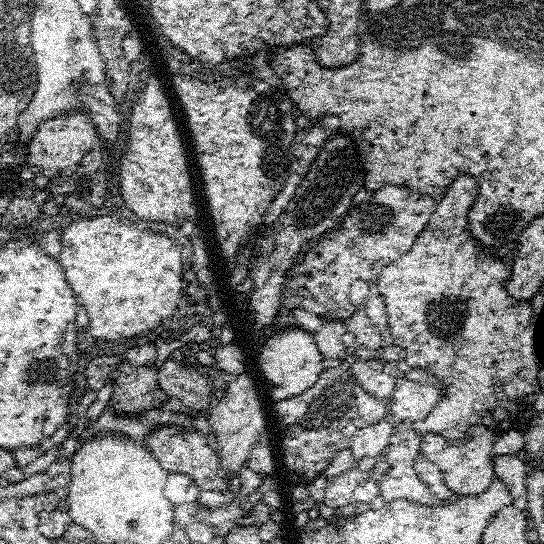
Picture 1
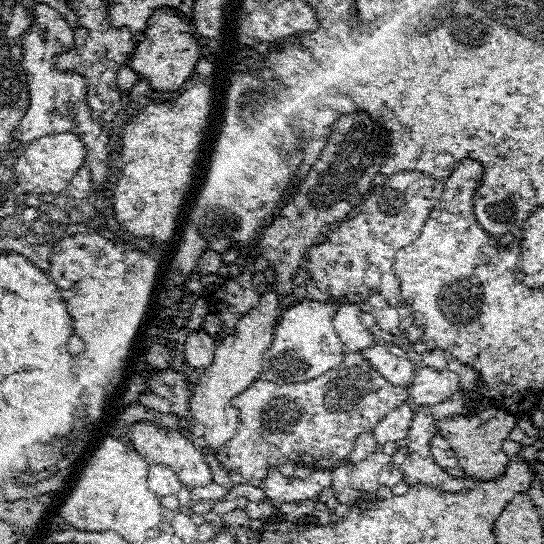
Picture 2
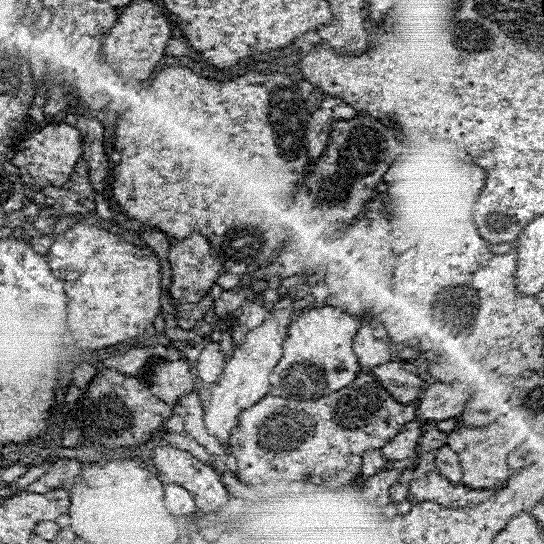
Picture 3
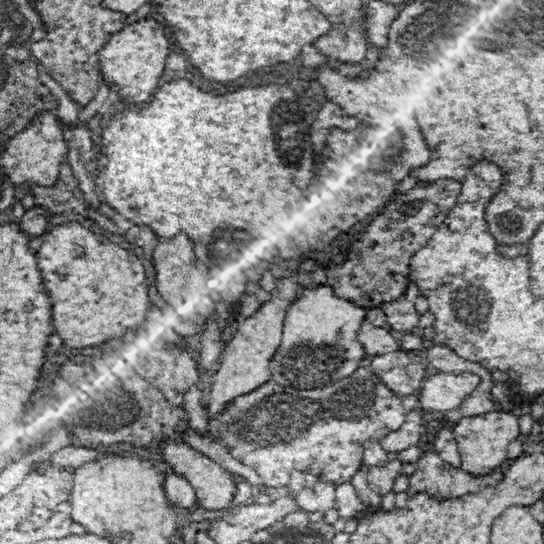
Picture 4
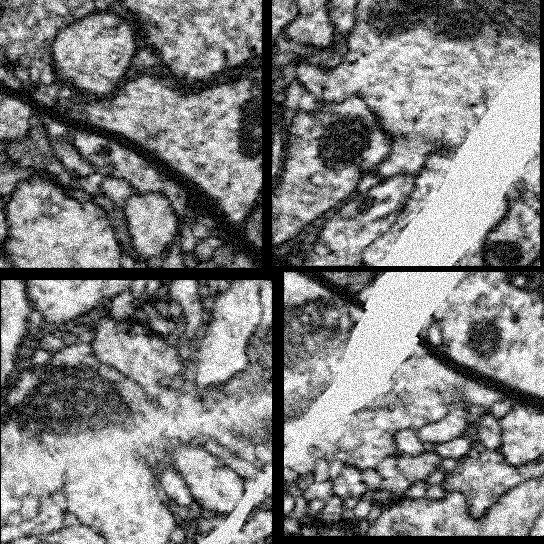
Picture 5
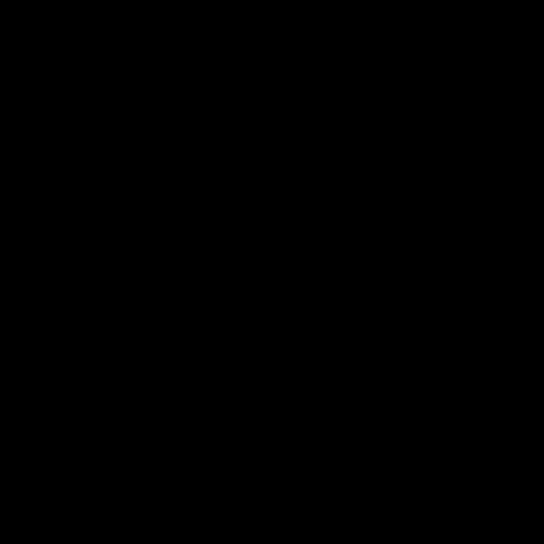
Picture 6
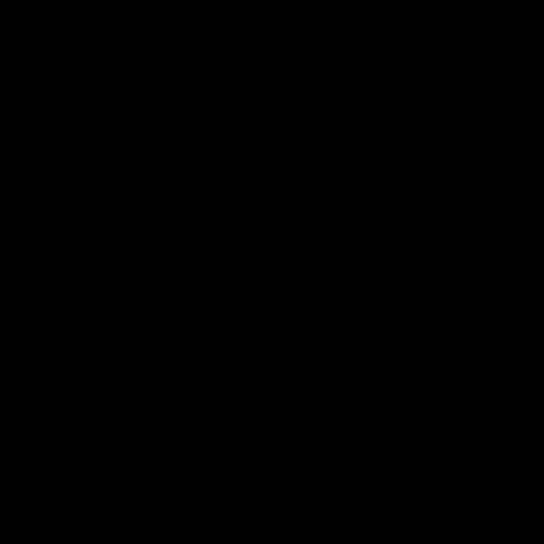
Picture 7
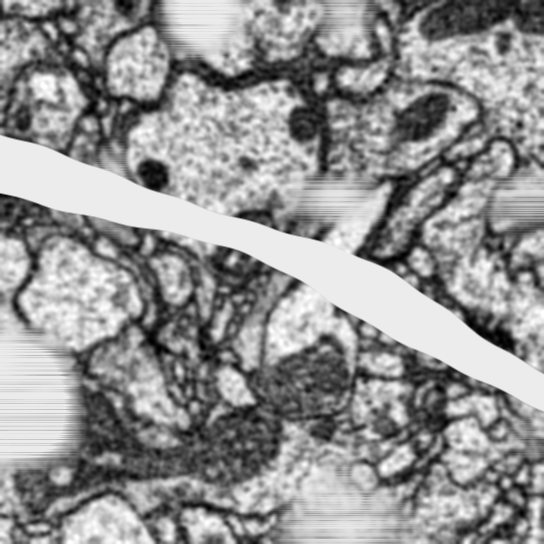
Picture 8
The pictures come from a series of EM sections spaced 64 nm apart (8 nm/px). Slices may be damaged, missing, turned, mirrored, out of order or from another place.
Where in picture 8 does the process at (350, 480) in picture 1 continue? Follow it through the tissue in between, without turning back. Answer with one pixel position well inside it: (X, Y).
(386, 499)

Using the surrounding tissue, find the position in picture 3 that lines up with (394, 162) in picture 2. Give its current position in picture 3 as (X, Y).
(392, 169)

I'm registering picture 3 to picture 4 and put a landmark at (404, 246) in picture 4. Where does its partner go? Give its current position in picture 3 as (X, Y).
(390, 247)

